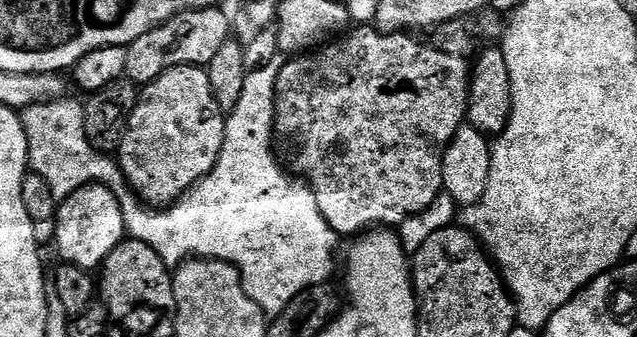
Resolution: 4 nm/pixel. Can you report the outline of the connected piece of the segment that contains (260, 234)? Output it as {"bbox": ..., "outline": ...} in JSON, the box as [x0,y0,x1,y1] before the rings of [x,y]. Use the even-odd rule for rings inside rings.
{"bbox":[21,60,340,314],"outline":[[[275,60],[247,73],[240,104],[226,119],[226,139],[216,168],[165,208],[143,204],[126,185],[117,161],[109,153],[94,149],[84,132],[83,103],[73,102],[70,96],[21,111],[28,136],[29,169],[48,180],[52,196],[59,200],[90,183],[108,186],[119,200],[126,234],[133,241],[148,244],[171,268],[193,258],[231,262],[242,273],[247,296],[263,314],[279,314],[309,286],[331,281],[334,249],[340,242],[340,235],[320,216],[310,187],[301,177],[287,173],[272,145],[274,92],[281,71],[282,62]]]}

